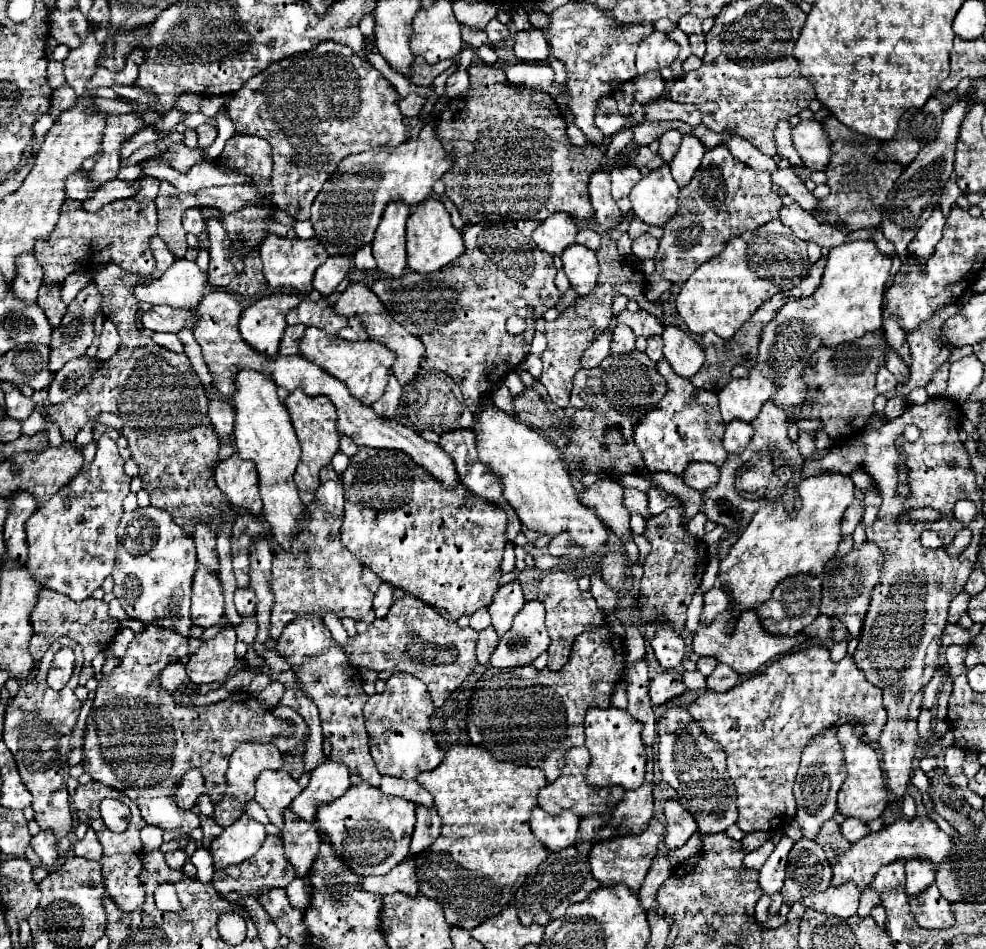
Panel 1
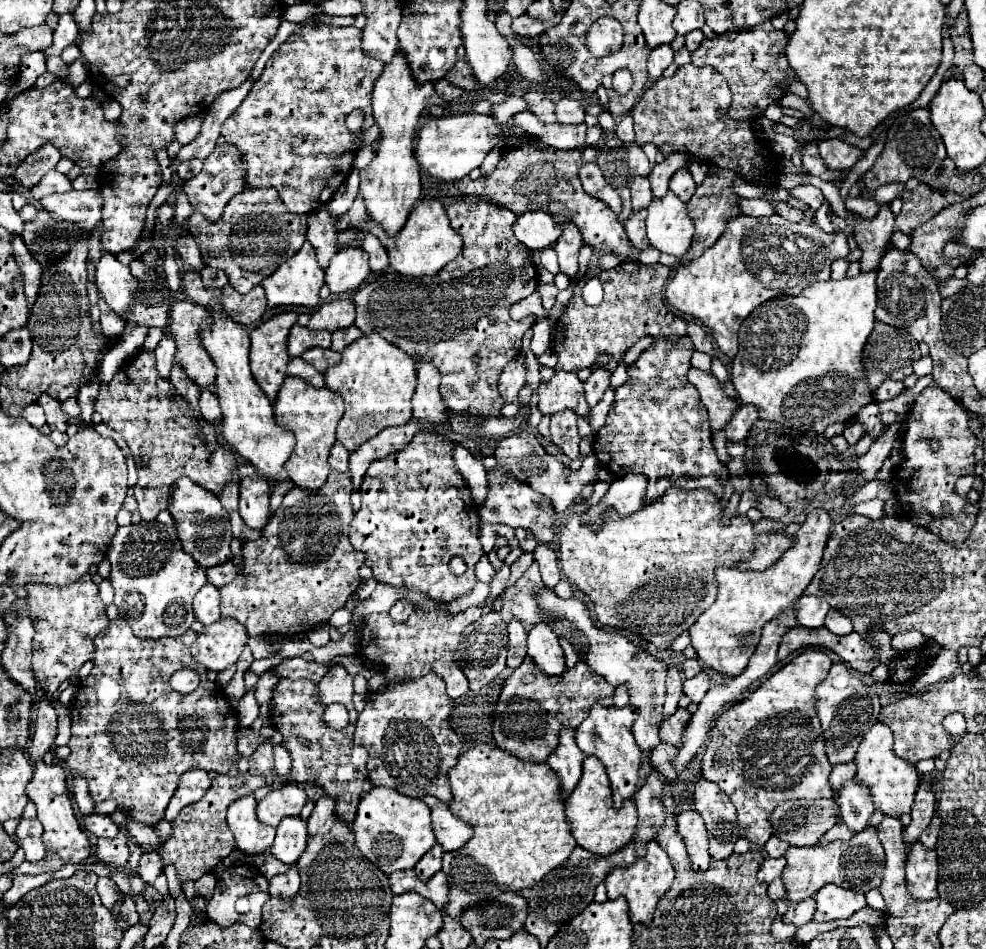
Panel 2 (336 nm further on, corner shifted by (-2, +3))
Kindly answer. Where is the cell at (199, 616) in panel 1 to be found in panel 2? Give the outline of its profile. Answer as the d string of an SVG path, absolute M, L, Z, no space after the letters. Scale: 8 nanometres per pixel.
M204 584L200 592L194 596L194 614L196 620L206 624L212 624L220 618L220 594L218 588L212 584Z

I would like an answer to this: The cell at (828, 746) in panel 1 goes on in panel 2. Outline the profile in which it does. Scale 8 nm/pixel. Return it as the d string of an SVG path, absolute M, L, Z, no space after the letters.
M838 662L830 668L826 680L818 684L816 688L816 710L818 718L822 722L824 738L826 738L826 754L832 766L852 762L856 756L856 750L864 738L864 734L878 722L880 714L880 694L882 688L872 680L872 684L864 682L862 678L856 676L846 664Z

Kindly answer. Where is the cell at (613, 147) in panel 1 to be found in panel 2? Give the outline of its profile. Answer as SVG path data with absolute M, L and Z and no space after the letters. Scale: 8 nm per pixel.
M626 114L622 116L622 120L618 122L616 126L616 136L622 140L622 142L634 142L634 128L632 128L632 116Z

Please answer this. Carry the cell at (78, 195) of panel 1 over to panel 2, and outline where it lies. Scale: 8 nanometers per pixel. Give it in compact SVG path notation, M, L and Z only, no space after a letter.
M50 170L42 176L42 180L32 188L32 198L38 200L38 198L44 198L48 194L62 194L62 192L70 192L72 190L72 182L60 174L58 170Z

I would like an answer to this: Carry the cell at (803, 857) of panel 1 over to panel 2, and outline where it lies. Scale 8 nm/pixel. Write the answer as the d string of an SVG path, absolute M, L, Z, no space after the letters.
M786 900L786 904L788 904L788 912L782 916L782 920L788 922L788 924L794 924L794 926L808 924L812 920L812 916L814 916L814 910L816 910L814 902L800 902L800 904L796 904L796 902Z

